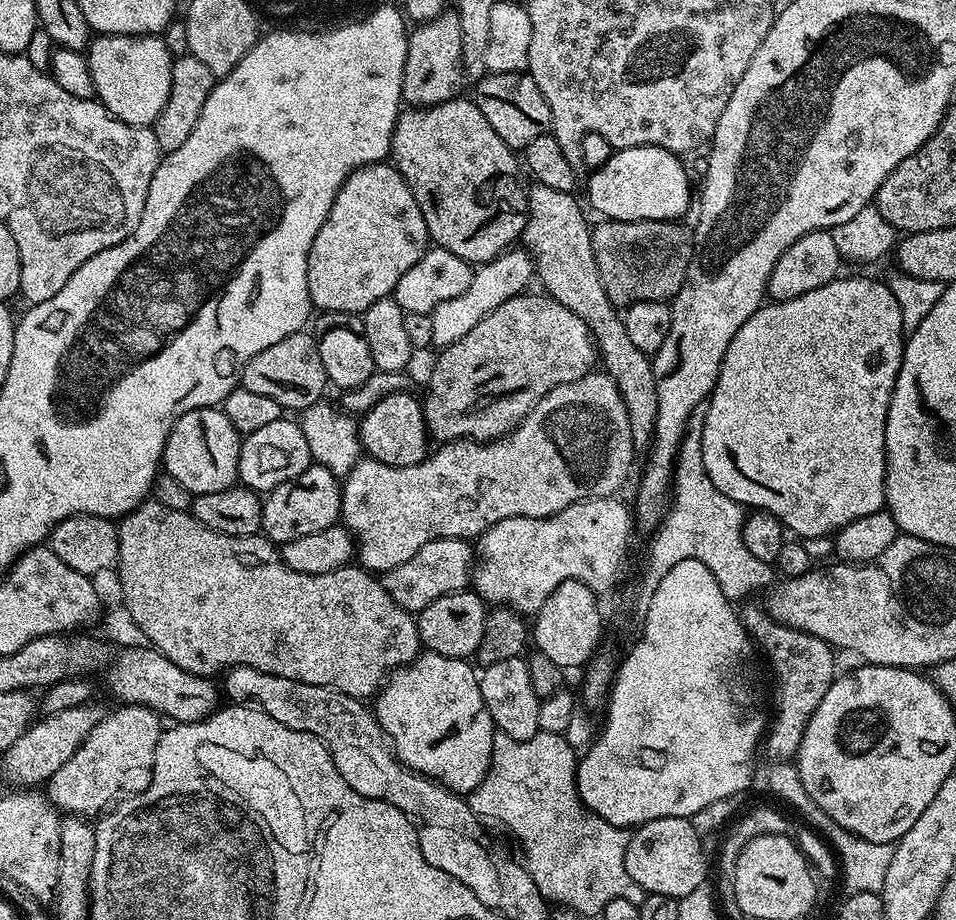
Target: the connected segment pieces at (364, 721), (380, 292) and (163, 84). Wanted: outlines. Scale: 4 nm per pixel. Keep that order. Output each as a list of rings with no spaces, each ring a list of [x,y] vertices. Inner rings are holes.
[[[250,666],[229,668],[223,673],[222,679],[223,695],[225,692],[233,705],[249,704],[261,708],[270,714],[270,718],[274,718],[274,722],[282,722],[292,730],[308,732],[324,742],[338,774],[356,794],[371,800],[384,800],[425,825],[459,829],[466,826],[464,824],[475,822],[475,812],[465,797],[405,767],[397,759],[375,713],[369,707],[367,709],[361,699],[333,688],[278,678]]]
[[[391,163],[366,164],[356,168],[344,180],[343,186],[332,203],[322,230],[314,238],[308,255],[308,289],[313,309],[321,313],[351,312],[363,314],[374,302],[389,299],[398,286],[398,278],[418,262],[428,251],[430,241],[426,230],[426,218],[410,194],[410,186],[400,177],[400,172]]]
[[[97,35],[86,49],[90,74],[94,78],[95,99],[114,118],[127,124],[150,126],[162,114],[166,98],[170,98],[170,70],[174,57],[166,48],[163,35],[155,36],[105,36]]]

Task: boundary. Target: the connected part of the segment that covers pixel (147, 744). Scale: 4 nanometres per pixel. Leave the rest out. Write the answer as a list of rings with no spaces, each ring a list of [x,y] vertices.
[[[125,704],[117,709],[117,712],[101,717],[82,746],[74,750],[74,758],[70,758],[66,766],[58,766],[56,773],[46,781],[48,801],[61,813],[96,818],[121,797],[131,798],[150,786],[162,717],[159,712],[141,704]]]

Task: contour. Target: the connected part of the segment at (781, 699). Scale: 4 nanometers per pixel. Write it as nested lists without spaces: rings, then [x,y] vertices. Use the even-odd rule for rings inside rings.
[[[752,604],[743,609],[744,629],[752,637],[755,647],[768,655],[768,664],[772,667],[772,676],[776,679],[776,709],[770,712],[770,723],[762,741],[762,752],[772,762],[788,762],[795,757],[800,748],[802,734],[818,708],[818,702],[826,698],[833,680],[838,675],[836,656],[831,644],[814,634],[806,634],[797,628],[779,624],[768,615],[763,607]]]

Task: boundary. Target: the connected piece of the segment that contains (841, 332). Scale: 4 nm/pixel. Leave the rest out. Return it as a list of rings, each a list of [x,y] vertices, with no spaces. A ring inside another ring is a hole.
[[[844,274],[826,282],[826,286],[818,286],[818,290],[798,294],[798,298],[765,303],[754,314],[750,314],[750,318],[742,322],[742,330],[738,330],[738,334],[730,338],[730,346],[722,358],[716,385],[703,409],[704,425],[699,425],[698,428],[702,434],[702,462],[706,466],[706,474],[710,474],[710,482],[714,482],[714,486],[718,486],[718,490],[722,490],[726,498],[744,505],[745,509],[774,514],[784,523],[789,533],[800,538],[831,537],[842,526],[854,522],[854,518],[881,511],[885,507],[886,418],[898,370],[902,366],[905,339],[902,310],[897,299],[883,279],[871,280],[868,276]]]

